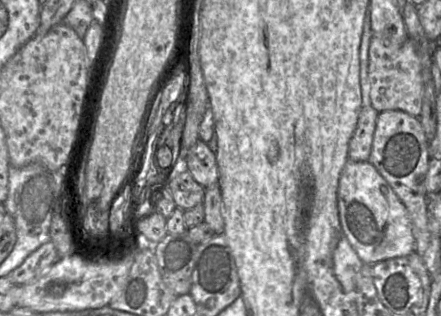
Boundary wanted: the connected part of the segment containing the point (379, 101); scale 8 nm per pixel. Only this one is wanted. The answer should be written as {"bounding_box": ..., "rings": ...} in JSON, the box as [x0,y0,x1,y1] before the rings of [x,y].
{"bounding_box":[368,35,423,117],"rings":[[[373,35],[369,46],[368,77],[370,105],[375,110],[401,110],[414,117],[420,115],[423,101],[421,63],[410,37],[404,43],[391,43]]]}

